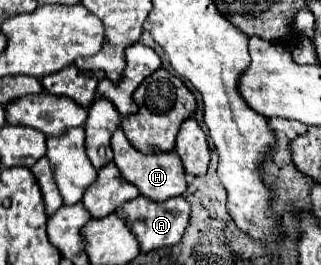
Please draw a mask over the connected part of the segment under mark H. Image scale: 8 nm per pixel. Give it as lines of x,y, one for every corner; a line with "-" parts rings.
119,128
115,134
113,134
113,140
111,140
111,146
113,146
113,152
115,152
115,158
113,162
117,164
121,176
133,184
141,196
153,200
153,202
165,202
169,198
175,198
175,196
181,196
185,190
187,190
187,182
185,182
185,170
183,170
183,164
181,164
181,158
177,156
177,152
167,152
167,154
153,154
153,156
145,156
141,152
137,152
129,140
125,138
123,130

